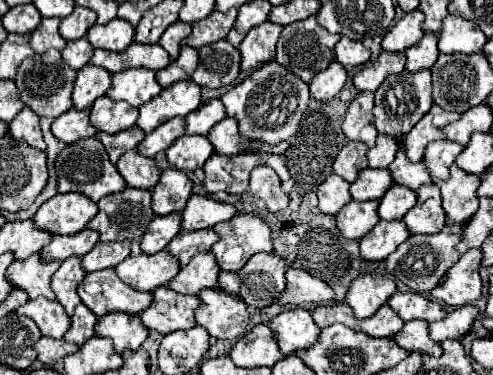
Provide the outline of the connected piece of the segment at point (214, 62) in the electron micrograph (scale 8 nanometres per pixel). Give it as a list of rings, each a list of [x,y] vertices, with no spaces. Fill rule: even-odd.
[[[226,39],[200,49],[200,65],[192,73],[192,81],[200,87],[218,89],[230,85],[240,73],[240,53]]]

